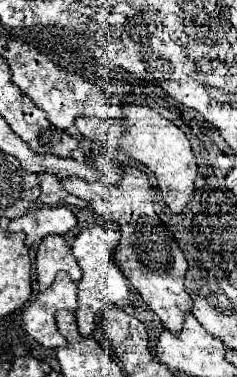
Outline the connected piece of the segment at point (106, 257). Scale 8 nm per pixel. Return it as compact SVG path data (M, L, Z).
M94 225L88 227L86 231L78 233L72 245L72 253L78 259L78 265L82 269L82 279L78 281L78 303L80 309L76 311L76 319L78 319L78 331L80 335L88 337L92 335L92 331L96 329L96 317L110 311L110 309L136 309L138 305L110 305L110 301L122 301L130 295L130 281L128 277L124 277L124 273L120 273L118 265L114 263L114 251L120 241L120 233L116 233L114 229L102 227L102 225Z

